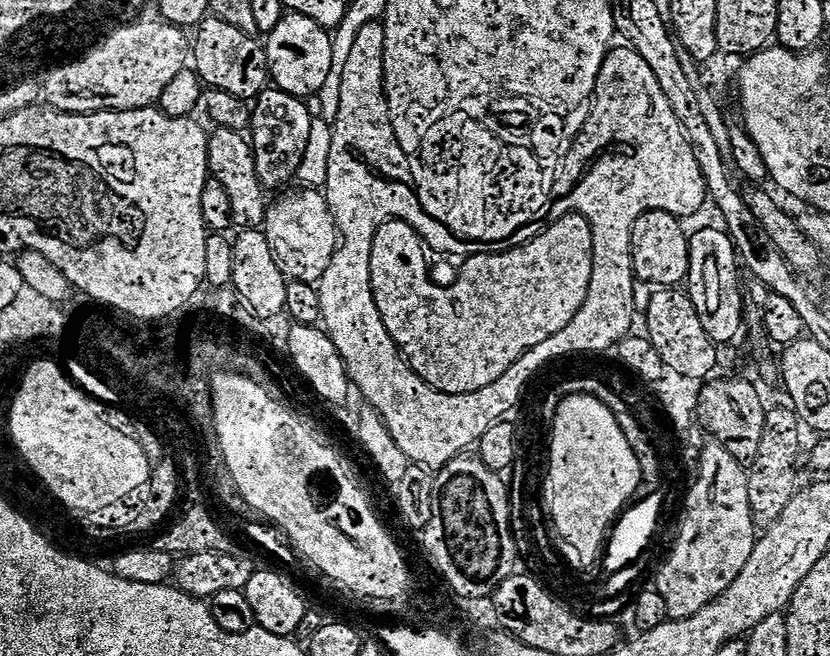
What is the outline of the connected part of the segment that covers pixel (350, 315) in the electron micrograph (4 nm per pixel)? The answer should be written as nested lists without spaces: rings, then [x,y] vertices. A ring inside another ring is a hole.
[[[348,230],[345,234],[343,231],[342,238],[343,241],[345,238],[348,245],[354,247],[348,252],[339,251],[330,266],[326,266],[326,274],[322,274],[318,285],[319,319],[324,320],[324,324],[322,323],[323,331],[327,332],[330,342],[334,342],[334,346],[348,371],[351,385],[355,389],[357,387],[361,394],[368,399],[366,400],[367,405],[380,414],[386,408],[386,405],[384,406],[384,391],[387,388],[392,392],[406,392],[402,394],[413,396],[418,393],[418,388],[422,388],[424,379],[418,376],[414,369],[408,365],[408,361],[404,359],[400,349],[390,338],[390,334],[382,322],[382,314],[378,314],[378,306],[374,302],[374,294],[372,293],[372,275],[370,274],[373,233],[371,231]]]

